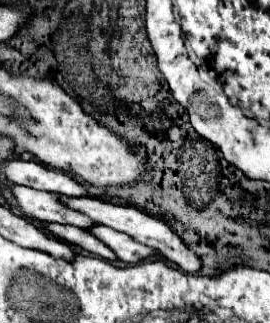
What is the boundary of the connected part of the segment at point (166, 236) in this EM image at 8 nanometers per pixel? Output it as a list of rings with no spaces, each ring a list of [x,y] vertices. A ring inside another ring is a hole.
[[[59,196],[59,198],[61,198],[69,208],[87,214],[91,220],[95,220],[95,222],[99,222],[99,224],[103,224],[103,226],[109,226],[109,228],[113,228],[113,230],[125,232],[125,234],[129,234],[131,238],[135,238],[137,242],[147,244],[147,246],[159,250],[167,260],[175,262],[181,270],[185,270],[185,272],[189,272],[189,274],[195,274],[195,272],[201,270],[199,256],[195,256],[195,252],[189,250],[189,248],[183,244],[183,240],[181,240],[173,230],[169,230],[169,226],[165,226],[163,222],[159,222],[159,220],[155,220],[155,218],[143,214],[141,210],[133,210],[133,208],[125,208],[125,206],[113,206],[113,204],[99,202],[99,200],[91,200],[91,198],[65,198],[65,196]]]

